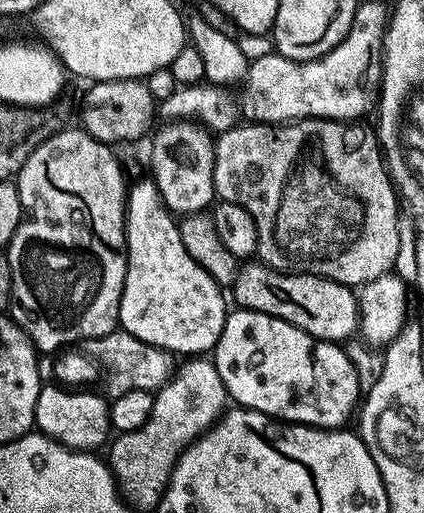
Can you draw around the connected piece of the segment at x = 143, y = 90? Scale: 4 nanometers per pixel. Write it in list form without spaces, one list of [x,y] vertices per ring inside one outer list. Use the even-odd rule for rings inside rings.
[[[116,79],[115,81],[94,82],[85,95],[85,104],[81,107],[80,126],[100,143],[118,145],[133,143],[149,131],[155,115],[155,100],[151,89],[140,79]]]

